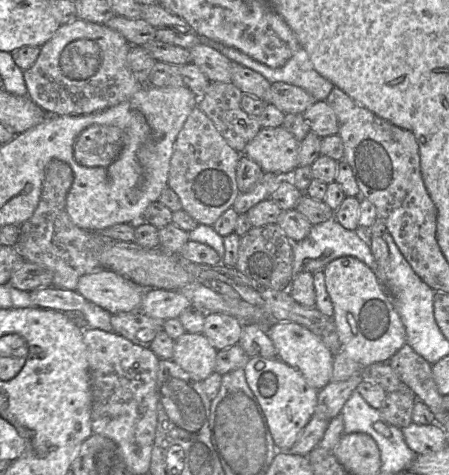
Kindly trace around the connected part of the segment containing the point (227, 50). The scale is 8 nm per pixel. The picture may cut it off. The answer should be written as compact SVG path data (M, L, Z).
M199 36L199 38L202 44L219 51L231 61L260 73L270 83L283 82L298 86L312 95L316 101L327 99L334 88L334 84L314 68L307 51L302 47L284 66L271 68L236 48L226 46L205 36Z

